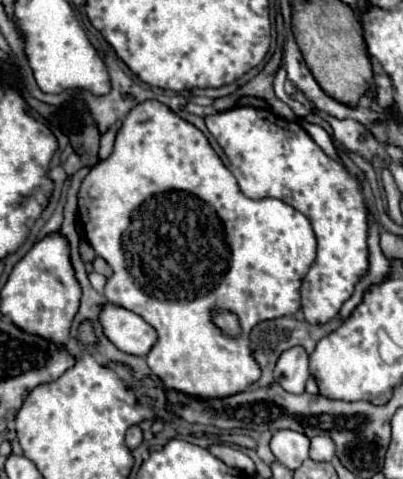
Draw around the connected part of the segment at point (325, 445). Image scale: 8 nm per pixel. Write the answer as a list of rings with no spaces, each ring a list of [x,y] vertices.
[[[315,436],[311,438],[311,452],[309,456],[317,462],[329,462],[335,456],[335,442],[329,436]]]

